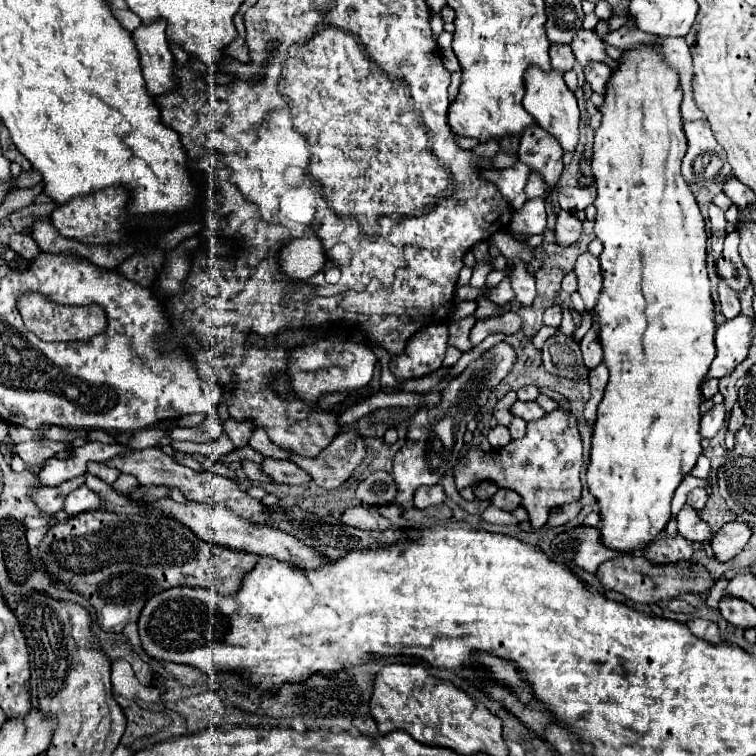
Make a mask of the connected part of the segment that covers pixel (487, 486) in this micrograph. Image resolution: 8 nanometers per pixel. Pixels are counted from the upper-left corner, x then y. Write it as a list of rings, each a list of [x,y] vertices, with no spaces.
[[[480,483],[476,489],[474,489],[474,495],[478,501],[484,501],[484,499],[490,499],[494,493],[498,491],[498,487],[494,483]]]

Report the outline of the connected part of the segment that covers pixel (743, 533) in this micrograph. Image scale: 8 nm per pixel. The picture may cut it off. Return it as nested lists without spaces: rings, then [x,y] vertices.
[[[726,523],[724,527],[718,529],[718,533],[714,535],[714,539],[710,541],[712,549],[714,549],[714,557],[718,563],[726,563],[732,557],[736,557],[744,545],[750,539],[750,527],[746,523]]]

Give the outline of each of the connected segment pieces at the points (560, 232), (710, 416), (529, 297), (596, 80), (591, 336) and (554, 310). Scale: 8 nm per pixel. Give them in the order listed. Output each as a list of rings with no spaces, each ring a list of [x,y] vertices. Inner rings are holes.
[[[560,211],[556,217],[556,227],[554,227],[554,241],[560,247],[570,247],[572,243],[578,241],[582,233],[582,221],[576,219],[576,215],[568,211]]]
[[[714,405],[710,411],[706,411],[700,419],[700,435],[702,439],[712,439],[718,429],[724,425],[726,421],[726,411],[724,405]]]
[[[516,261],[514,269],[510,273],[510,283],[512,283],[512,289],[516,293],[516,299],[524,307],[530,307],[534,303],[534,297],[536,297],[536,279],[534,279],[534,275],[530,275],[526,271],[526,265],[522,261]]]
[[[588,63],[584,67],[586,83],[592,87],[594,93],[600,93],[600,95],[604,95],[604,87],[610,75],[612,75],[612,69],[606,63]]]
[[[598,323],[592,325],[590,331],[582,337],[580,347],[582,347],[582,355],[584,355],[584,365],[588,369],[594,369],[604,357],[602,345],[600,345],[600,339],[598,339]]]
[[[552,305],[544,311],[544,325],[560,327],[560,321],[562,321],[562,307],[560,305]]]

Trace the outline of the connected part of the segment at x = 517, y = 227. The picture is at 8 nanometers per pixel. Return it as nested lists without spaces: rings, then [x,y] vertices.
[[[530,199],[524,203],[522,209],[518,209],[512,215],[510,231],[518,235],[520,243],[526,243],[524,237],[534,235],[536,231],[544,231],[546,227],[546,211],[544,211],[544,199]]]

